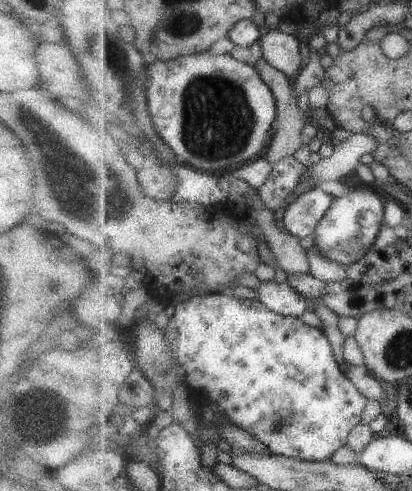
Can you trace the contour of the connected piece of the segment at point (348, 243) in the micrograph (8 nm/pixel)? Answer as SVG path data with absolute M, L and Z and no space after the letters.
M370 183L368 188L354 188L346 196L336 199L336 204L314 232L312 240L319 250L345 269L356 264L364 254L376 246L376 240L383 230L386 200L382 193Z

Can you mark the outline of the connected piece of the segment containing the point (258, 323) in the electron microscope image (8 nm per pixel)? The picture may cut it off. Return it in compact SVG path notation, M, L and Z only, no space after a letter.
M214 293L209 295L198 295L197 297L192 297L191 299L188 299L187 301L184 301L183 303L179 303L176 306L176 313L174 314L173 318L170 320L170 322L167 324L167 327L165 328L165 332L167 333L167 339L170 343L170 348L175 352L177 356L177 363L185 370L187 373L186 378L189 381L189 384L193 388L197 388L200 392L202 392L204 398L209 399L209 402L218 409L221 414L224 417L227 417L228 419L232 419L233 422L238 425L239 427L242 427L244 430L247 430L250 432L250 434L253 434L257 440L260 440L268 449L271 450L271 452L276 455L283 455L286 457L291 458L298 458L304 461L326 461L331 460L333 454L335 452L338 452L340 448L343 446L347 446L349 442L350 434L352 434L352 430L358 426L358 424L361 424L363 422L364 412L366 411L366 406L368 406L368 398L356 388L356 384L348 378L345 374L344 368L341 367L340 364L338 364L338 360L336 360L336 356L334 356L334 348L332 348L332 342L330 342L330 338L326 336L324 333L324 330L315 328L314 326L309 326L308 324L305 324L300 320L299 317L295 317L292 315L285 315L273 310L270 310L264 303L260 302L256 299L240 299L235 298L230 294L225 293Z

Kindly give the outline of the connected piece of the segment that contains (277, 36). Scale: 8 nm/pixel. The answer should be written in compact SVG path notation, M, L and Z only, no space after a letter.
M278 29L270 31L260 41L263 57L266 62L294 79L303 70L301 41L296 36L290 36Z

